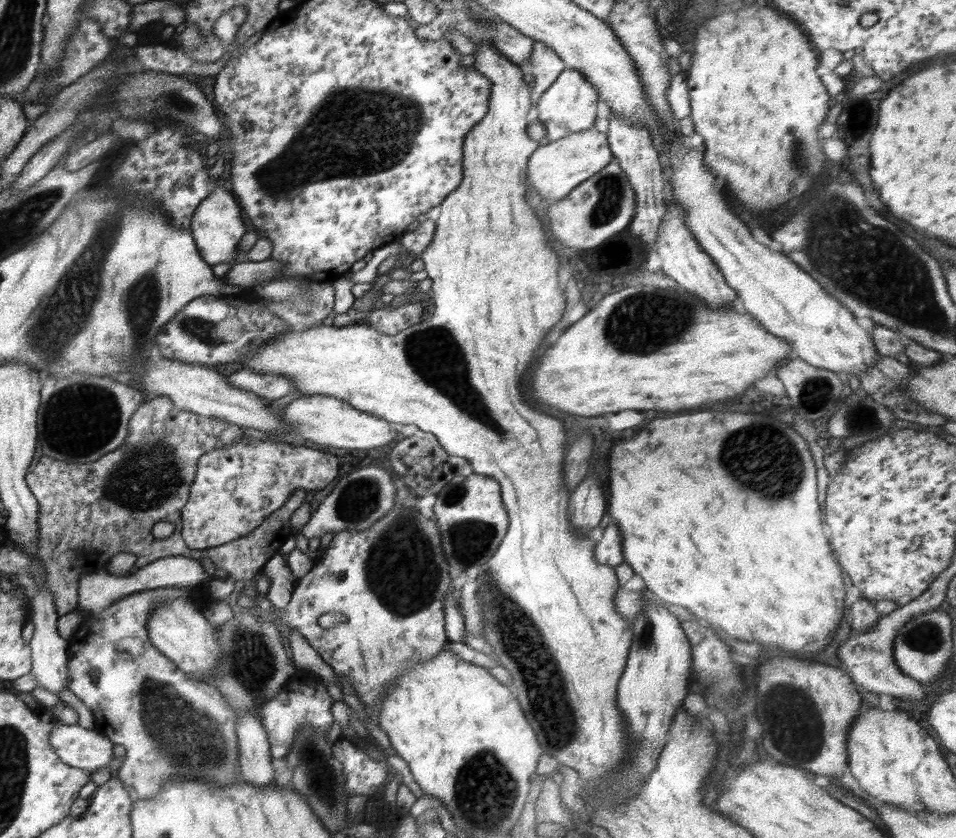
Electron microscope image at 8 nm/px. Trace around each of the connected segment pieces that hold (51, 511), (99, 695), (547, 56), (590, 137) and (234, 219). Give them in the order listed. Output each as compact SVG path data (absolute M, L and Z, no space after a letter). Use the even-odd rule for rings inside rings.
M157 396L154 399L143 402L142 406L138 407L138 410L134 411L134 415L130 421L128 429L129 437L126 438L125 443L122 444L117 451L110 452L109 455L102 456L101 459L96 460L94 463L87 464L78 464L74 461L65 462L53 460L53 458L48 456L42 456L42 458L38 460L38 464L36 464L34 468L30 469L29 474L26 475L25 482L28 484L30 490L32 490L33 496L37 498L37 502L40 505L38 507L38 528L40 534L40 541L38 541L38 544L40 545L38 545L37 558L47 569L46 590L52 594L52 600L54 600L54 604L57 605L58 616L64 616L76 608L76 600L78 600L78 586L81 586L78 584L80 572L84 575L92 571L96 572L96 570L103 570L104 565L112 562L113 557L118 555L120 552L130 552L132 554L136 554L137 562L134 570L146 567L148 564L154 563L156 560L176 557L178 555L196 560L199 563L202 559L204 559L204 557L208 557L212 560L212 563L216 565L216 568L223 568L224 570L227 570L227 574L235 580L244 581L246 579L250 579L263 570L264 566L267 564L267 561L279 553L279 549L281 548L280 546L286 542L286 538L294 536L292 526L289 522L292 514L294 514L294 511L304 502L304 499L306 498L307 491L304 488L296 488L282 507L270 513L270 515L268 515L268 517L266 517L266 519L264 519L258 527L250 531L250 533L232 542L223 544L220 547L204 550L190 549L181 534L181 530L183 528L183 524L181 522L181 512L189 498L191 487L195 480L198 460L202 456L205 456L208 452L222 448L229 448L231 445L241 442L241 439L244 438L244 432L241 429L242 428L238 426L229 424L229 422L212 419L211 417L194 414L194 412L190 412L188 410L179 409L176 404L170 400L170 398L167 398L166 396ZM158 522L170 522L170 524L174 524L175 529L172 535L162 539L155 538L151 533L152 526L154 526L154 524L158 524Z
M210 583L199 587L155 588L126 595L110 604L100 613L88 613L76 634L69 639L69 676L68 689L80 699L94 715L94 731L109 737L113 744L126 749L126 759L118 772L126 791L133 802L154 797L164 781L168 779L202 779L216 785L228 785L238 781L239 769L238 736L236 734L236 712L225 702L215 686L191 679L182 669L162 654L149 638L150 613L158 603L166 599L184 597L190 599L198 610L204 603L212 601ZM124 637L136 637L142 640L144 651L132 660L118 657L118 642Z
M534 42L530 63L526 67L527 84L530 86L530 106L535 107L544 91L568 68L565 62L543 42Z
M592 126L590 129L572 132L560 140L539 146L528 160L527 184L532 184L542 198L559 201L568 196L578 184L604 170L614 158L607 134L599 132Z
M216 185L216 189L198 205L190 225L192 236L200 256L210 265L240 263L247 260L246 254L240 254L238 242L246 233L243 222L243 211L240 208L235 195Z

